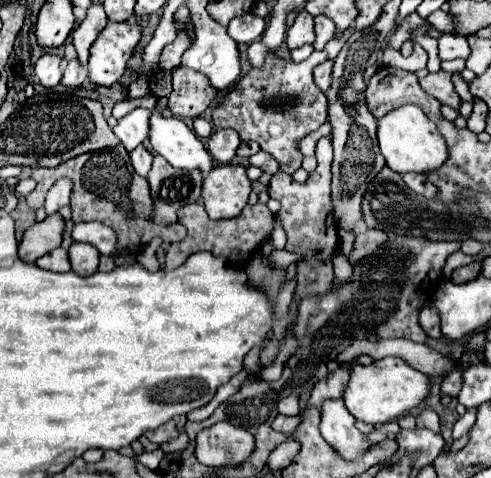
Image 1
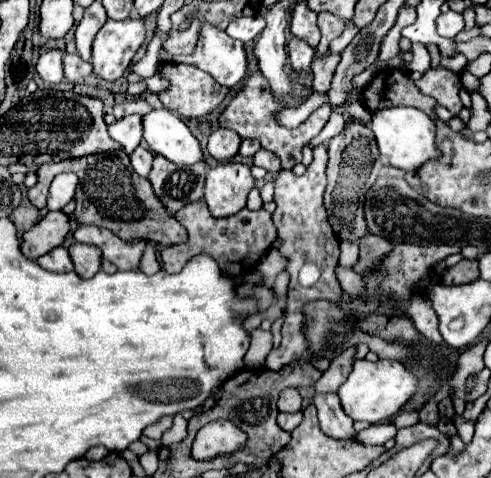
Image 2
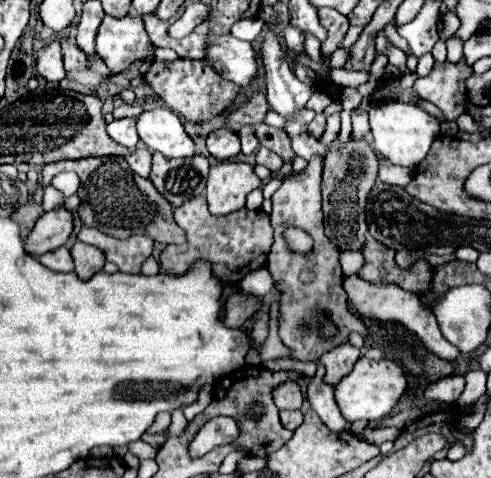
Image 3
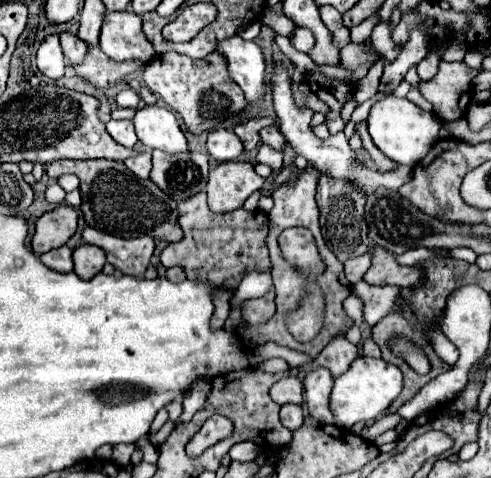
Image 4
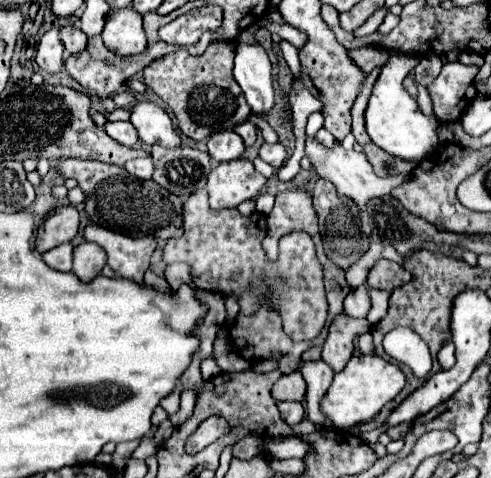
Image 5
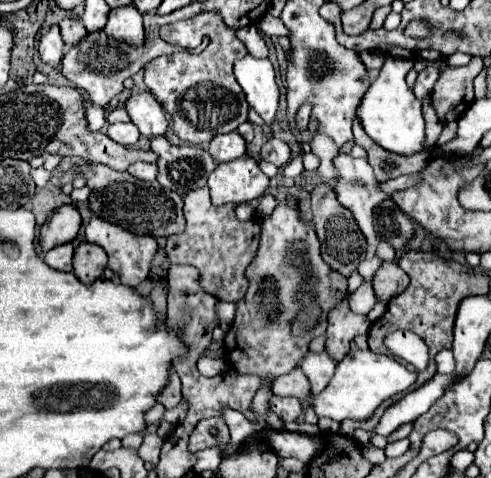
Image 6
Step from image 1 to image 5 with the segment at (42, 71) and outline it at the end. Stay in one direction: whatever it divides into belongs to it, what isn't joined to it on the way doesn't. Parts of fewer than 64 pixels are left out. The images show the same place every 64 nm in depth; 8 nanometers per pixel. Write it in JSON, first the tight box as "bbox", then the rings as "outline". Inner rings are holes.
{"bbox":[36,28,64,72],"outline":[[[58,28],[48,30],[38,44],[38,52],[36,52],[36,62],[40,68],[44,68],[46,72],[60,72],[62,70],[62,62],[64,62],[64,44],[58,36]]]}

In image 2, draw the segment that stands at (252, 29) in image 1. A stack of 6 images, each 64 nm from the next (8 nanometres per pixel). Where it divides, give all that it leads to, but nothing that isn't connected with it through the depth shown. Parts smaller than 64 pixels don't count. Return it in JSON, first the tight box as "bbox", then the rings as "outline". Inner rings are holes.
{"bbox":[226,16,264,42],"outline":[[[242,16],[238,20],[234,20],[228,28],[226,28],[226,34],[230,34],[232,38],[236,40],[242,40],[242,42],[250,42],[254,40],[262,30],[264,30],[264,18],[262,16]]]}

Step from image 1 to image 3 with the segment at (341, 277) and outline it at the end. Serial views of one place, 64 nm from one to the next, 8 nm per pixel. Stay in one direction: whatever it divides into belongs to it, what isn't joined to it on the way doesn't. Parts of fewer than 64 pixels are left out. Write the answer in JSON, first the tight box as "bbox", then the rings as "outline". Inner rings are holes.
{"bbox":[344,276,460,362],"outline":[[[348,276],[344,280],[344,290],[348,292],[348,300],[352,300],[352,304],[356,306],[356,312],[362,316],[362,318],[368,318],[370,322],[384,322],[384,320],[398,320],[402,322],[410,332],[414,332],[422,342],[424,346],[434,352],[438,358],[442,360],[448,360],[448,362],[454,362],[458,356],[460,356],[460,350],[450,344],[448,340],[444,340],[440,328],[438,328],[438,322],[432,314],[432,310],[424,308],[420,304],[420,296],[418,294],[412,294],[412,292],[404,292],[400,286],[394,286],[394,284],[382,284],[382,286],[374,286],[366,280],[362,280],[360,276]]]}

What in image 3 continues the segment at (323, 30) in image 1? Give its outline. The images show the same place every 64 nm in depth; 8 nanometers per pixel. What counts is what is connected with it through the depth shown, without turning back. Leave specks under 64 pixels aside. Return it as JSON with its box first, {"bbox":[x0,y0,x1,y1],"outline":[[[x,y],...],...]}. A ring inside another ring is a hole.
{"bbox":[318,8,348,54],"outline":[[[320,8],[318,16],[320,16],[322,26],[328,30],[328,38],[322,44],[320,52],[332,54],[336,48],[340,48],[340,40],[344,40],[346,32],[348,32],[348,18],[332,8]]]}

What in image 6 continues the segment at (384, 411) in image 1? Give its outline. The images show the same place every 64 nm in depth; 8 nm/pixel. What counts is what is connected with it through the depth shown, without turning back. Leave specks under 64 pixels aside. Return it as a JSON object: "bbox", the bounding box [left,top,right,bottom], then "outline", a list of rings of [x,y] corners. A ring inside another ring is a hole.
{"bbox":[310,350,416,420],"outline":[[[354,350],[348,356],[344,356],[342,362],[336,366],[336,374],[332,376],[328,388],[320,392],[318,396],[310,396],[310,406],[314,408],[316,416],[328,416],[332,420],[368,420],[374,410],[384,402],[386,398],[408,390],[416,382],[416,374],[410,372],[406,366],[402,366],[398,360],[376,354],[372,350]]]}

